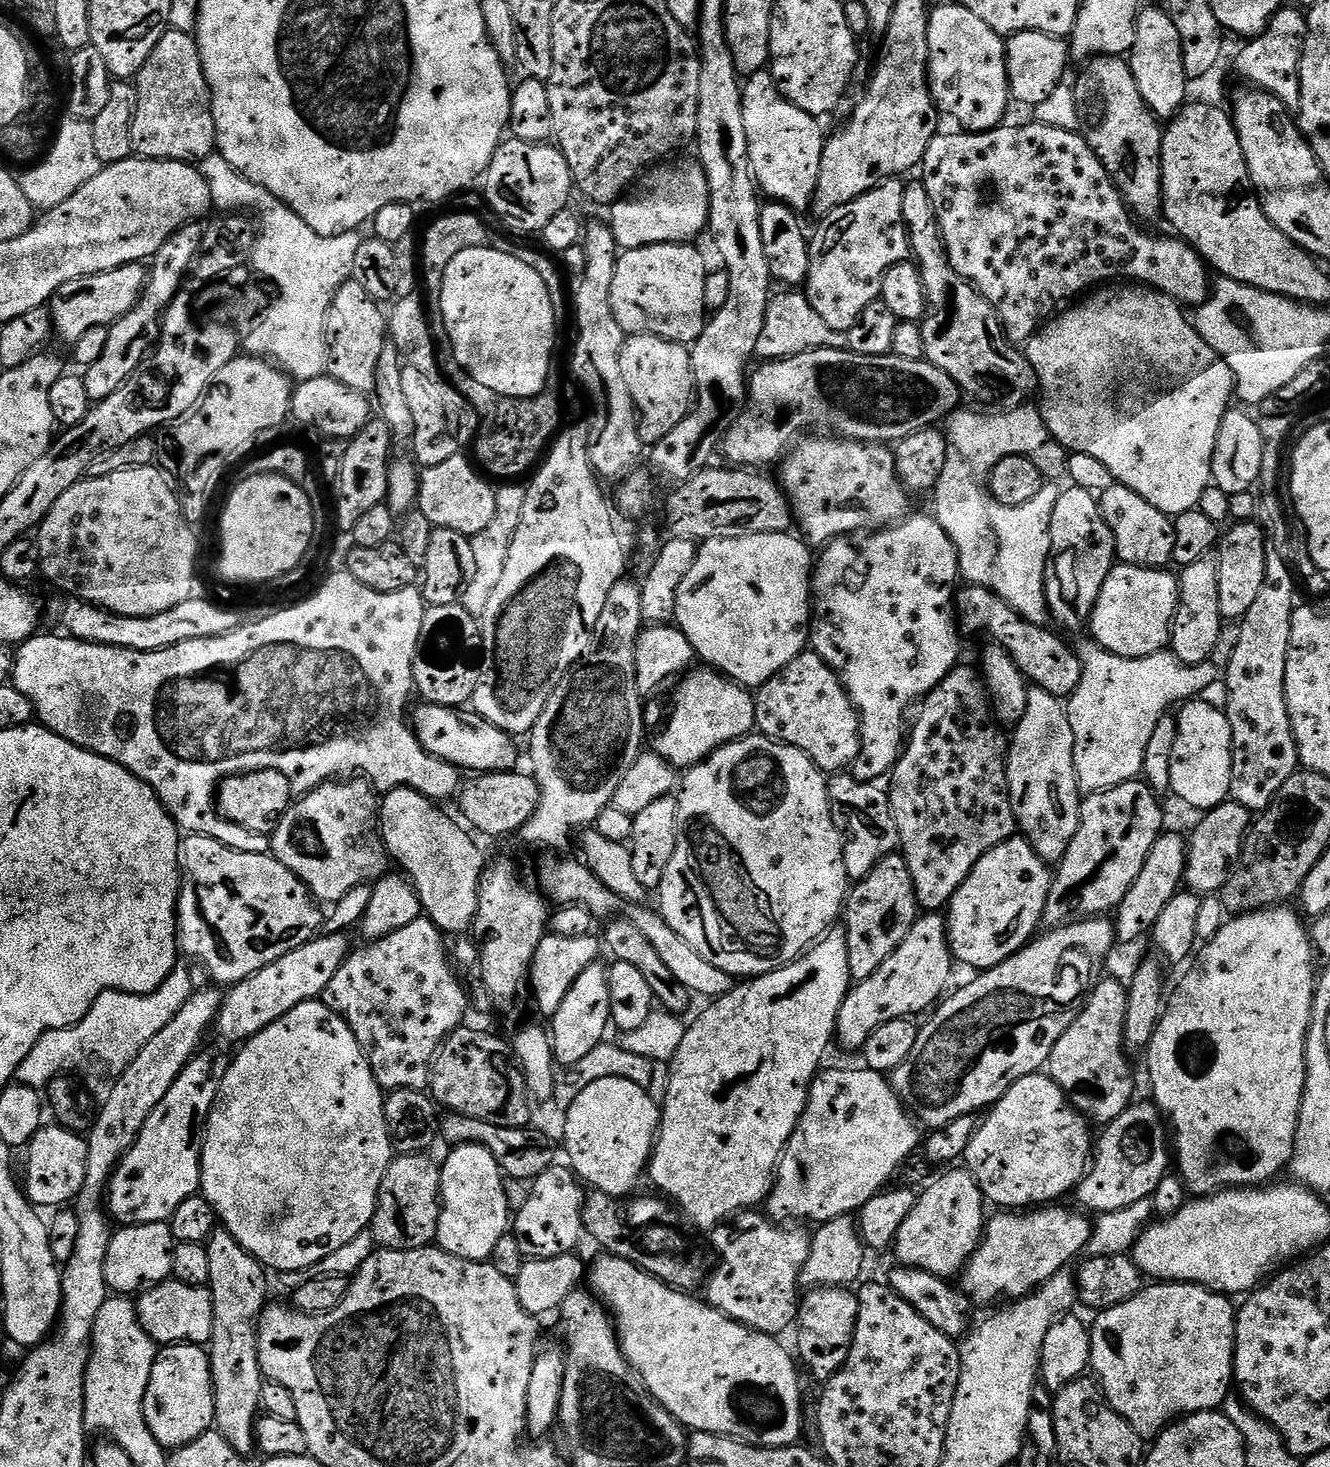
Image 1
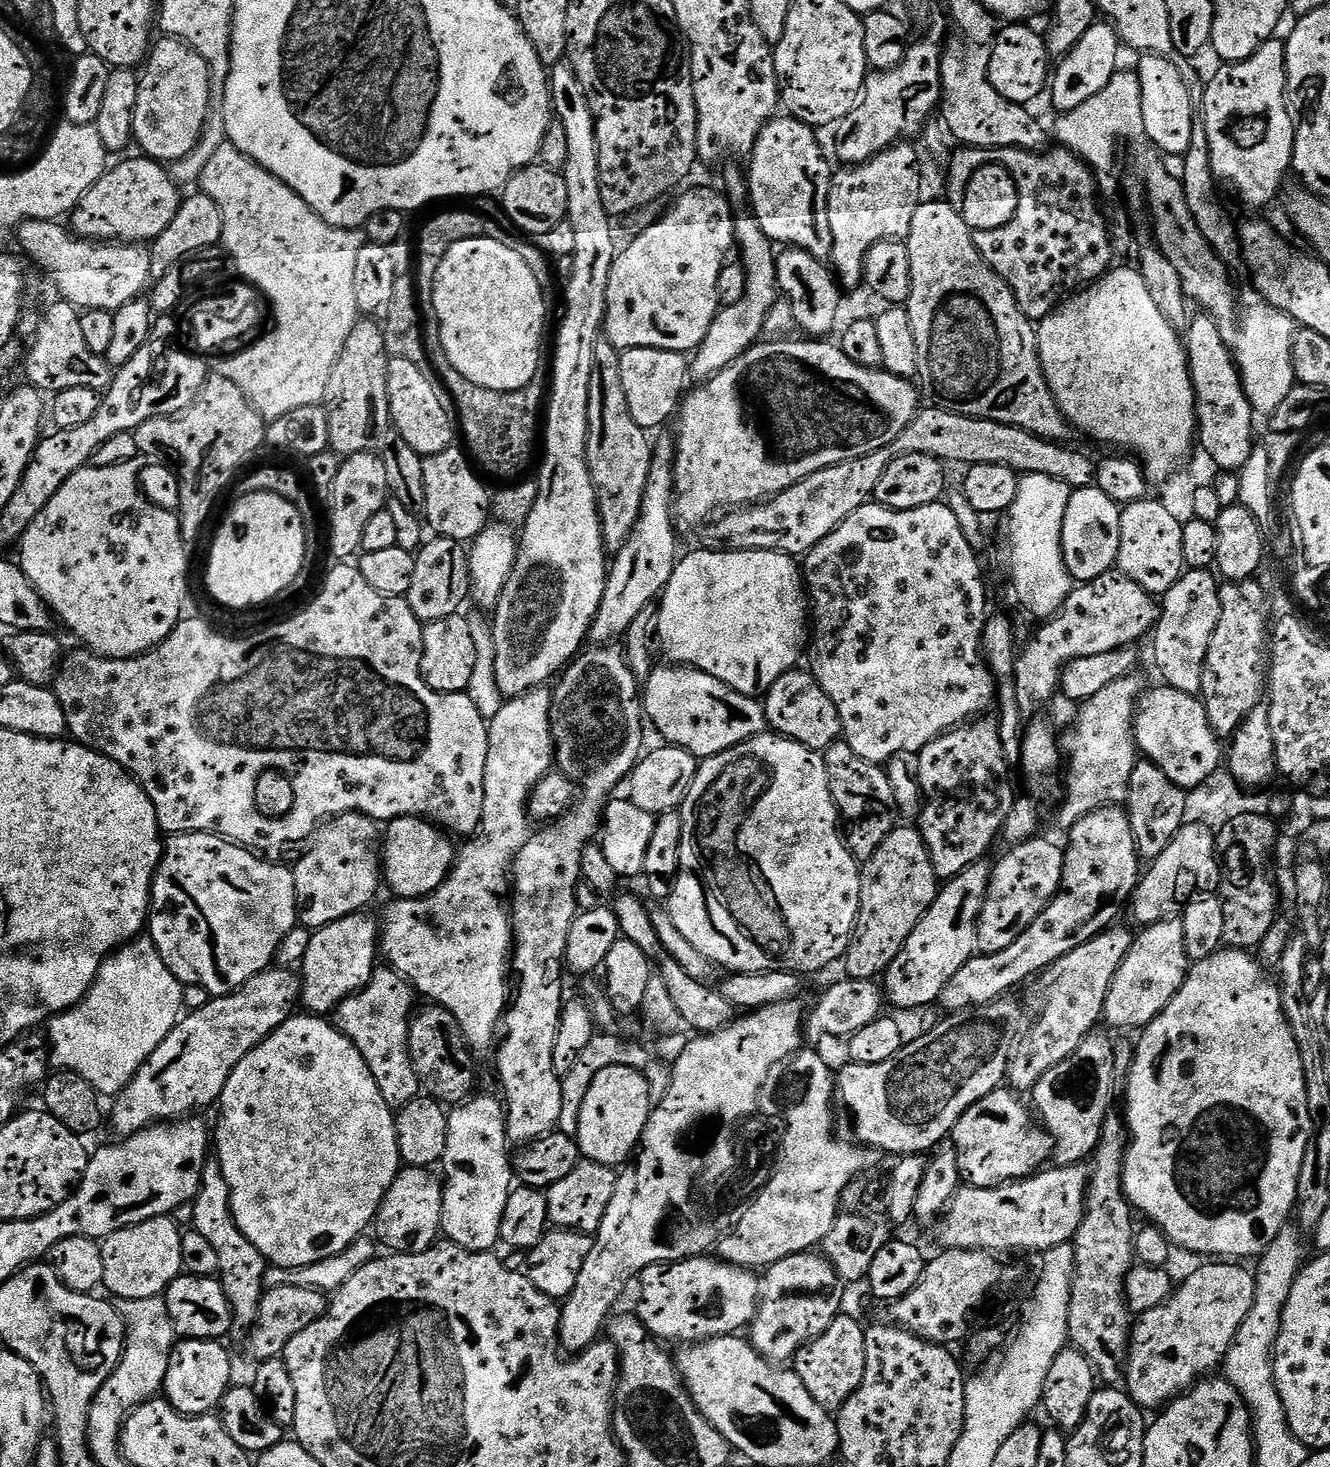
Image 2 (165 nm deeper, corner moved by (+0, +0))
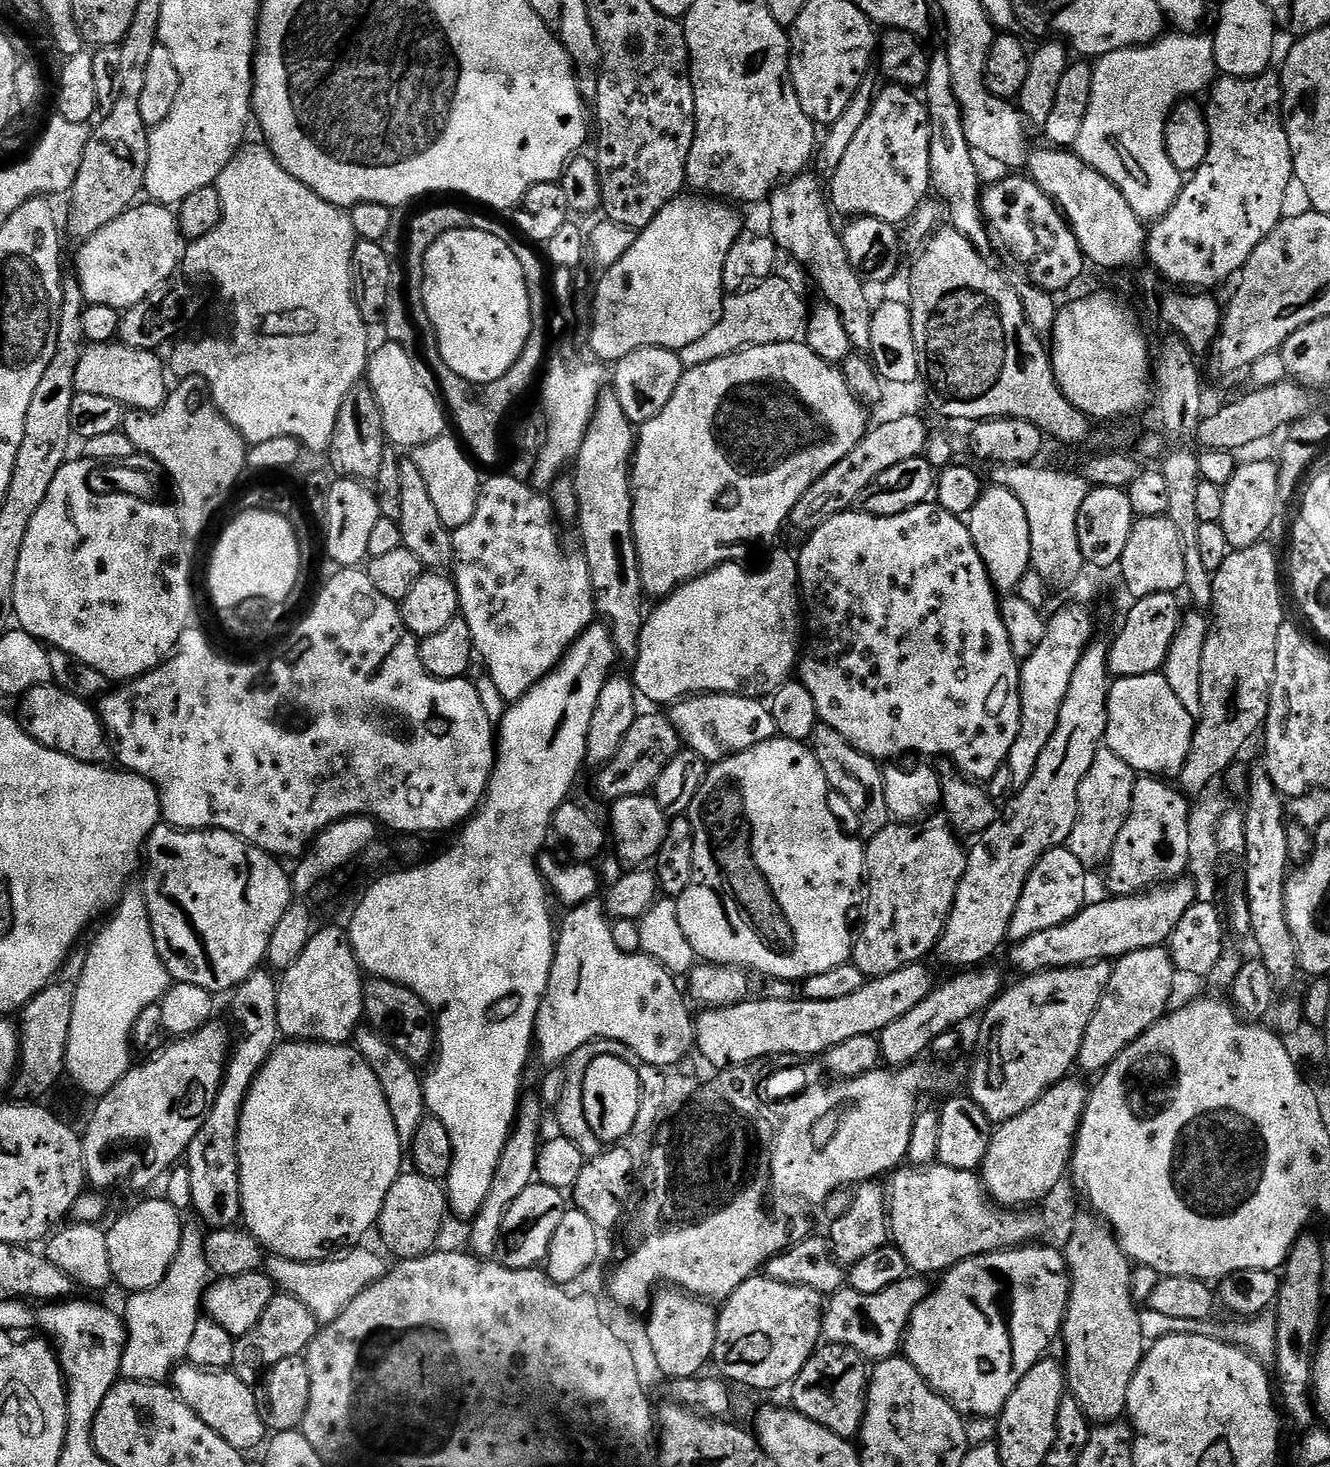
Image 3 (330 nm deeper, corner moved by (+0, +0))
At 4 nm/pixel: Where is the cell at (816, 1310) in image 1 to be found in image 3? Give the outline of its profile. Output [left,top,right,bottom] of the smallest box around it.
[791,1343,870,1440]

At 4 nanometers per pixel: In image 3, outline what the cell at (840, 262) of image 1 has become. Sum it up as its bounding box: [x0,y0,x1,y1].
[830,83,932,225]

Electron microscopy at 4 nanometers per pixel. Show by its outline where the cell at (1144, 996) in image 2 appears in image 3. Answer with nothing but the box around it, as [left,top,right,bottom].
[1078,946,1176,1073]

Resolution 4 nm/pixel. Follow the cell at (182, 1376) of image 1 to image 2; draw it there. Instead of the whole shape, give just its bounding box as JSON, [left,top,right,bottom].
[162,1339,233,1416]

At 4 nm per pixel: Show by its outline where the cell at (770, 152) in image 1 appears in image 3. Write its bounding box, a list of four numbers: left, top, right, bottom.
[766,175,874,350]

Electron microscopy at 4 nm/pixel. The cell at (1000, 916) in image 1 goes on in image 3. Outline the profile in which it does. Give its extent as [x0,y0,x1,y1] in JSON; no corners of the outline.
[1008,846,1089,940]

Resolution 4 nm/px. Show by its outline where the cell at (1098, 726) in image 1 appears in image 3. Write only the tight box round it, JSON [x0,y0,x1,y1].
[1067,750,1138,870]

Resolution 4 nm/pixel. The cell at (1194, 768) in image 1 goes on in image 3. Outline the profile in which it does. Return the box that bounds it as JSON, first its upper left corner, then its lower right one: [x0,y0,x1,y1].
[1104,672,1193,778]

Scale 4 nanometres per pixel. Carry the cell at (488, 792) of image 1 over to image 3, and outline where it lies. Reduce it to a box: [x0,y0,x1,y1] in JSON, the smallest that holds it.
[596,715,682,802]

